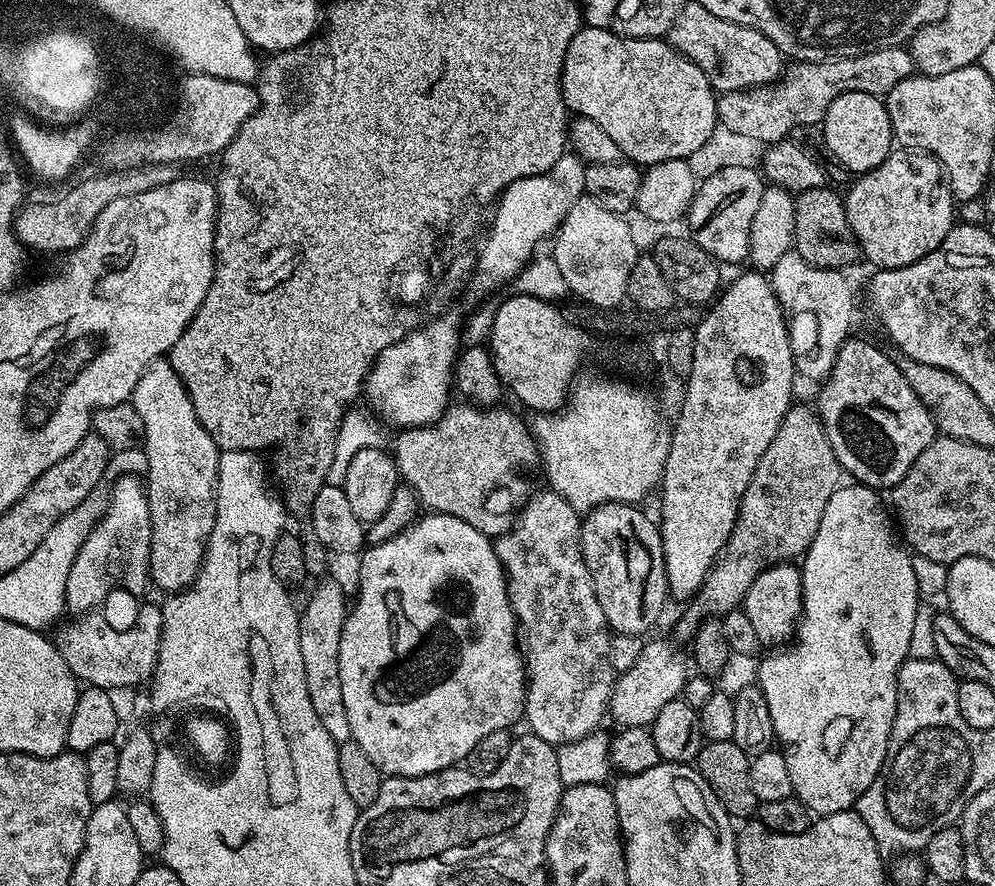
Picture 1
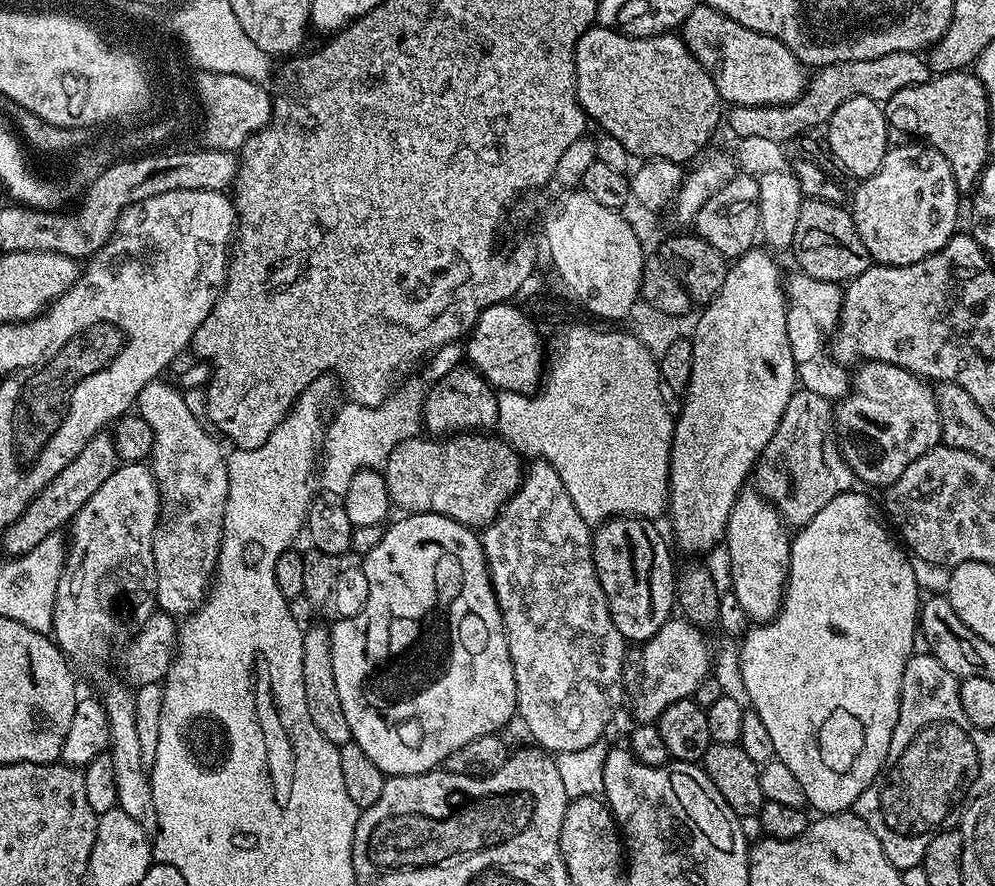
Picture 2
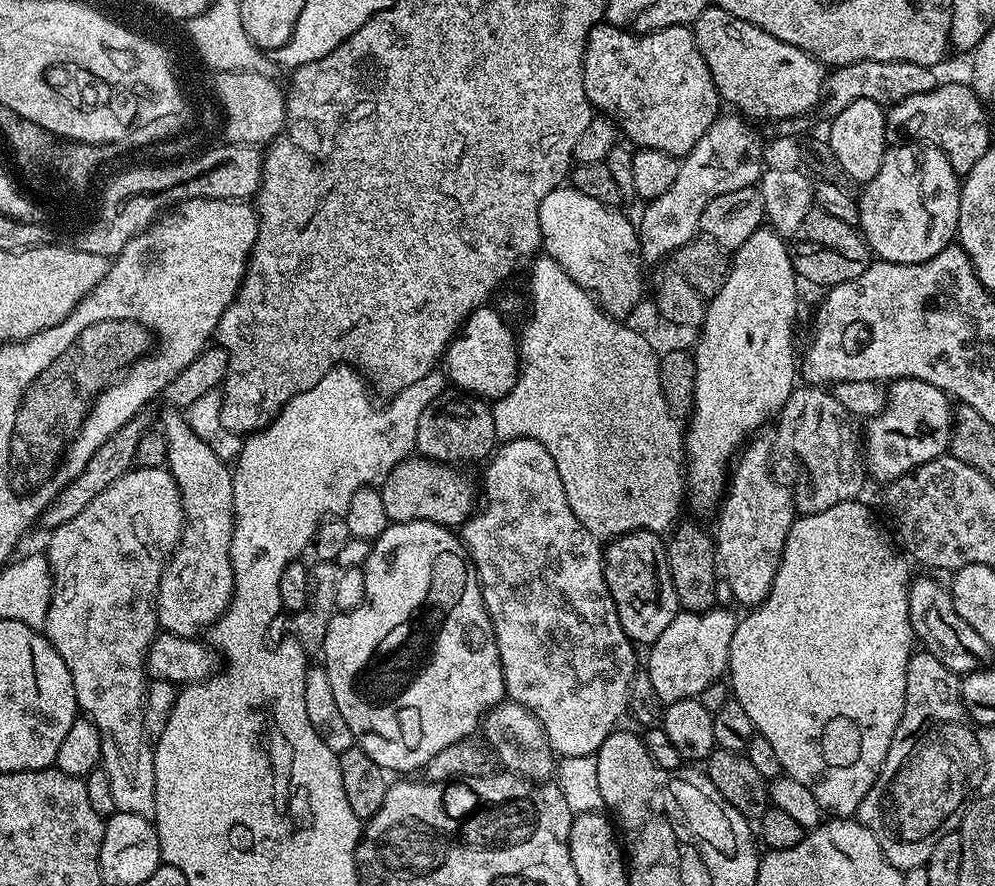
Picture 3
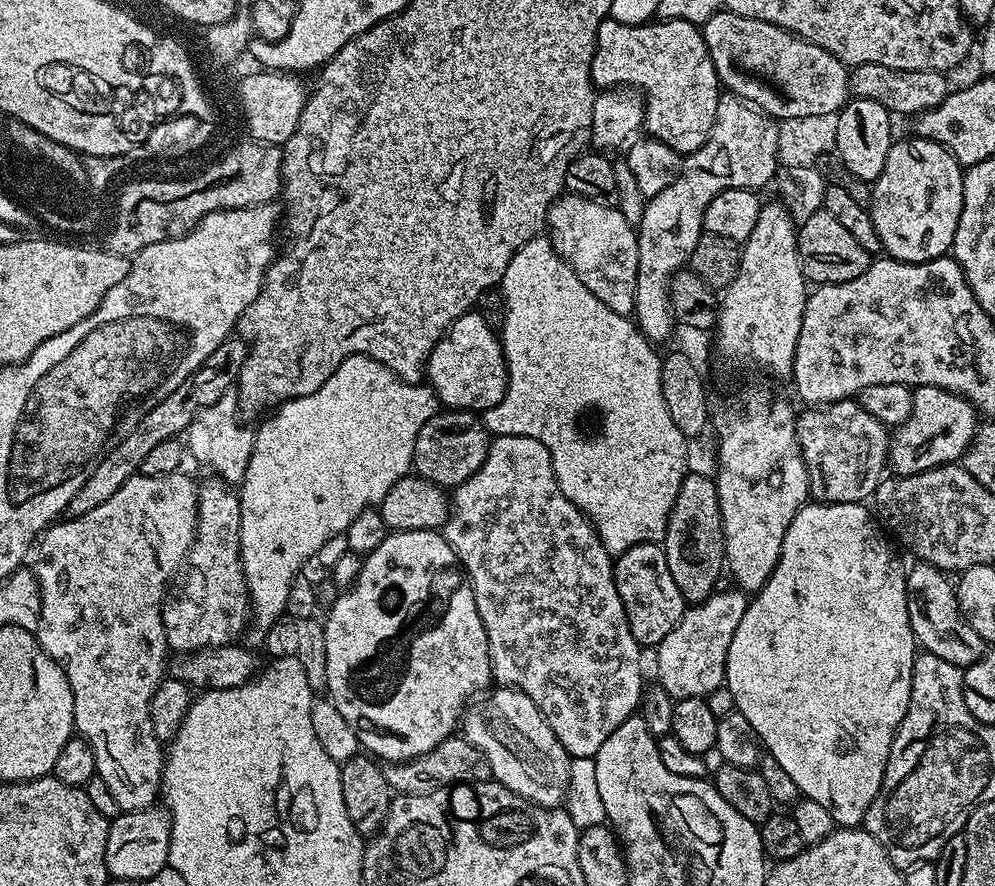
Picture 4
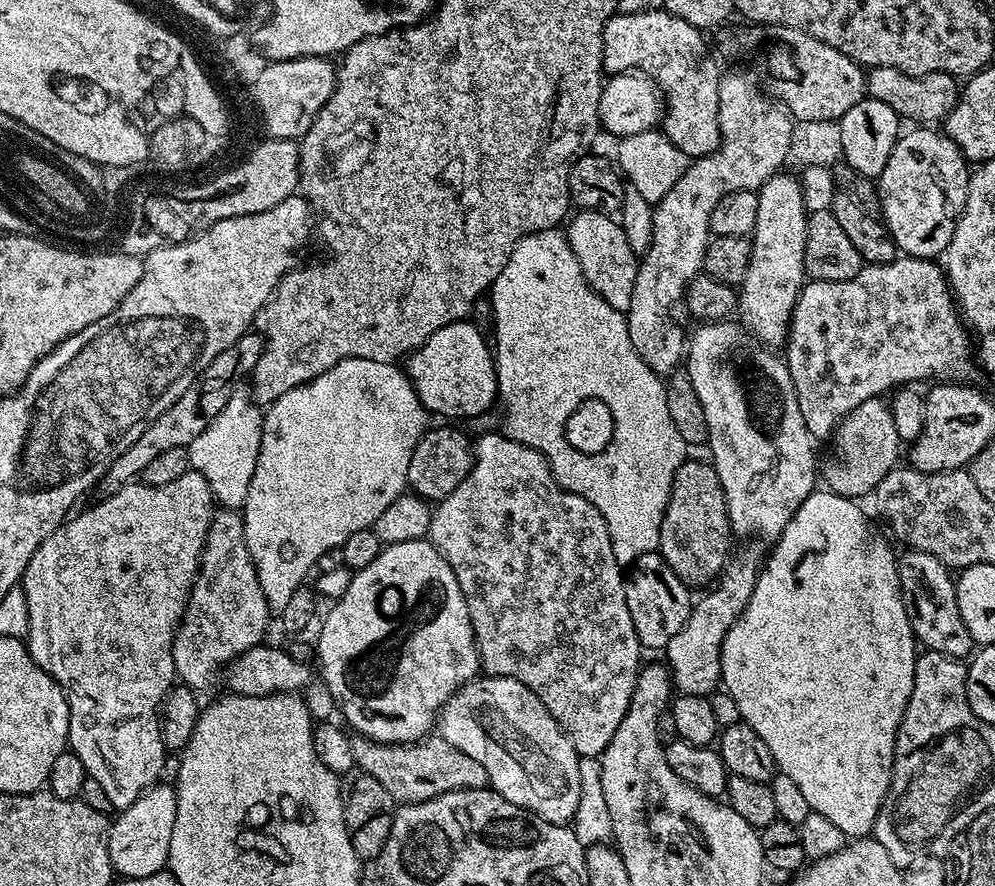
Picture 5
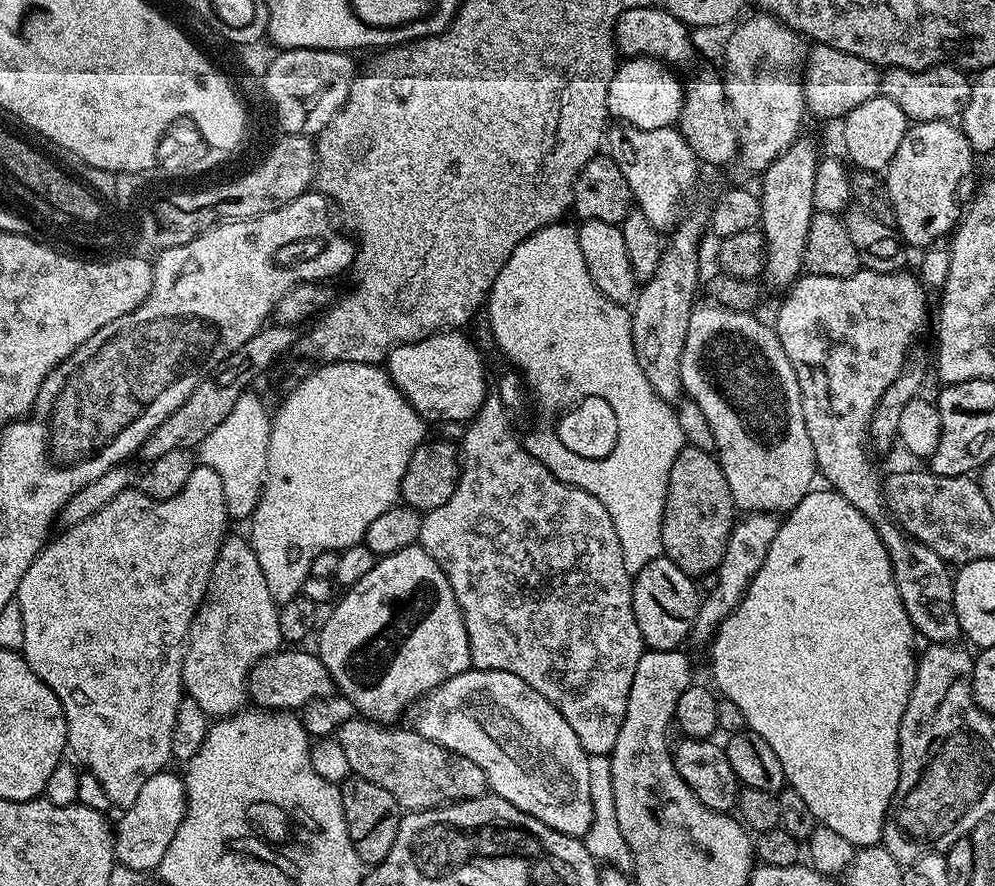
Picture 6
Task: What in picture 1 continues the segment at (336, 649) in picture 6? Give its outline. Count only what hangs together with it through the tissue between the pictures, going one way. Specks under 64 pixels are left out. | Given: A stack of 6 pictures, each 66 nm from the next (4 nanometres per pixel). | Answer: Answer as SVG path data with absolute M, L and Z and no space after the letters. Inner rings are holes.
M439 514L424 515L428 516L422 517L417 524L409 523L402 532L397 536L391 537L388 541L371 545L361 555L361 580L358 593L354 598L356 599L356 605L354 603L351 605L348 618L344 621L342 642L338 650L338 674L342 678L342 702L346 702L346 718L350 718L352 739L356 741L358 746L362 746L362 750L366 750L366 754L370 754L370 758L374 758L374 762L379 766L381 773L388 776L429 776L431 772L440 772L443 768L451 768L459 765L461 762L467 761L470 750L474 750L474 746L478 746L478 742L482 742L482 738L503 733L505 730L508 730L511 724L516 724L519 720L521 723L524 716L524 699L528 696L526 660L522 655L521 641L518 639L518 621L512 609L510 598L508 597L508 578L504 575L504 568L500 564L500 559L496 557L493 541L481 534L478 530L474 530L474 526L470 526L470 522L462 522L462 518L441 516Z

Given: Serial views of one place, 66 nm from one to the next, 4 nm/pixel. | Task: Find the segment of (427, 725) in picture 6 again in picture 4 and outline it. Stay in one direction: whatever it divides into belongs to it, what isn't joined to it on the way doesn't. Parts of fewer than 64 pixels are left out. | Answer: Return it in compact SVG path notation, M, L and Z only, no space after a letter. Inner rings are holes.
M496 686L487 694L473 699L464 709L462 735L478 750L482 750L482 754L486 754L486 762L490 762L492 779L514 790L517 798L542 808L555 808L565 803L573 757L568 755L562 742L558 742L554 730L550 730L538 706L534 706L534 702L530 702L530 698L526 698L526 694L522 694L517 688Z

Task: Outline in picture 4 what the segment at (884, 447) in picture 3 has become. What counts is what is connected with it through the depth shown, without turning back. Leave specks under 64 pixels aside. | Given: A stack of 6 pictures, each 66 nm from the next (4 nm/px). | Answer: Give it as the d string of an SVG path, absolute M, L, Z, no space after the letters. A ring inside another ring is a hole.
M921 384L912 396L913 409L909 417L894 428L888 441L888 463L896 476L909 476L943 464L957 463L970 446L978 427L976 409L957 392Z

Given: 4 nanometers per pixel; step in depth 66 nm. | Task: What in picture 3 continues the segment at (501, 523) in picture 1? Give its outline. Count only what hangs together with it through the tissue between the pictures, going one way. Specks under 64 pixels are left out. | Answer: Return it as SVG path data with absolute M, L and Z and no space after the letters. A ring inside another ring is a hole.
M409 458L394 466L378 488L389 521L401 524L421 520L441 524L443 528L459 529L472 516L478 504L478 492L472 489L471 478L463 476L459 470L451 463L425 458Z

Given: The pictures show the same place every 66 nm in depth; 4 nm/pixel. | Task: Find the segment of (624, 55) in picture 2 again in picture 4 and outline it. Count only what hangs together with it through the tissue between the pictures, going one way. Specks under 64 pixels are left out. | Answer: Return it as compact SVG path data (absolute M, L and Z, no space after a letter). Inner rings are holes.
M611 18L603 20L596 35L592 83L600 90L635 90L641 93L644 97L643 131L651 139L681 154L698 150L706 142L722 95L722 85L714 70L710 50L706 50L703 31L697 25L681 20L657 19L646 24L623 24Z

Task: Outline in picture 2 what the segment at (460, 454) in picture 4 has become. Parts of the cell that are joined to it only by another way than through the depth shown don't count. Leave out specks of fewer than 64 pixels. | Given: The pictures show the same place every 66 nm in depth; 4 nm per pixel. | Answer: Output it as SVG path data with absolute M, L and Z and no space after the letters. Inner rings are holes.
M468 366L450 370L429 387L422 405L422 428L429 437L447 438L462 432L483 433L496 428L498 392L479 372Z

